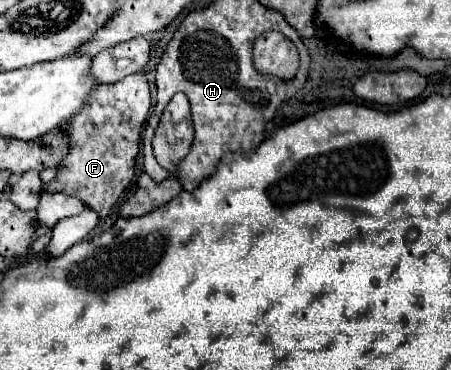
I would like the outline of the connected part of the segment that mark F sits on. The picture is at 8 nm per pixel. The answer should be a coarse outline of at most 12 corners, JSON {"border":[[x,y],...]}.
{"border":[[99,85],[45,191],[105,217],[135,175],[151,91]]}

